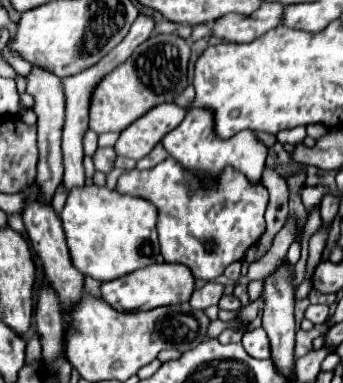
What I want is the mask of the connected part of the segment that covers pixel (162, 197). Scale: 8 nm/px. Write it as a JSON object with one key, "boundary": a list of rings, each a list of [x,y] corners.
{"boundary":[[[168,158],[152,170],[130,170],[122,174],[116,190],[144,198],[158,208],[158,236],[164,260],[188,266],[194,278],[216,280],[228,264],[242,260],[246,250],[266,232],[264,212],[270,202],[268,190],[260,182],[248,182],[238,170],[224,170],[216,178],[216,186],[204,186],[180,162]]]}

